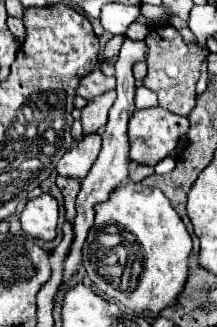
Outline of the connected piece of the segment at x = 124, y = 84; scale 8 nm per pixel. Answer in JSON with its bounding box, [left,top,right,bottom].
[64,38,148,280]

